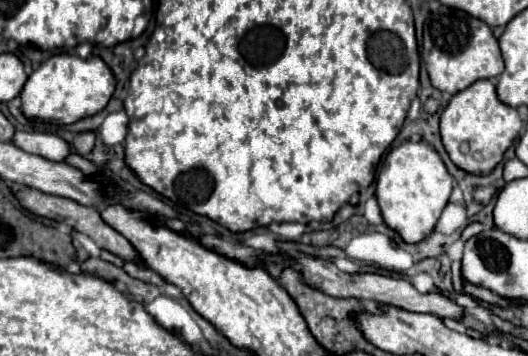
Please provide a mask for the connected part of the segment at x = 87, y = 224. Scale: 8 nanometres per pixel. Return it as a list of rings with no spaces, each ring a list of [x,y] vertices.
[[[20,190],[20,192],[16,192],[16,196],[18,196],[20,204],[22,204],[26,210],[30,210],[32,214],[44,216],[44,218],[52,218],[52,220],[56,220],[56,222],[66,222],[70,228],[76,228],[76,230],[88,234],[100,248],[104,248],[104,250],[108,250],[108,252],[112,252],[112,254],[116,254],[118,258],[122,258],[122,260],[126,260],[126,262],[134,262],[134,264],[138,264],[140,268],[146,268],[146,264],[138,258],[138,252],[134,250],[134,246],[130,246],[130,242],[128,242],[120,232],[116,232],[112,226],[108,226],[108,224],[100,218],[100,212],[98,212],[94,206],[82,206],[82,204],[70,200],[70,198],[50,196],[50,194],[44,194],[44,192],[40,192],[40,190]]]

